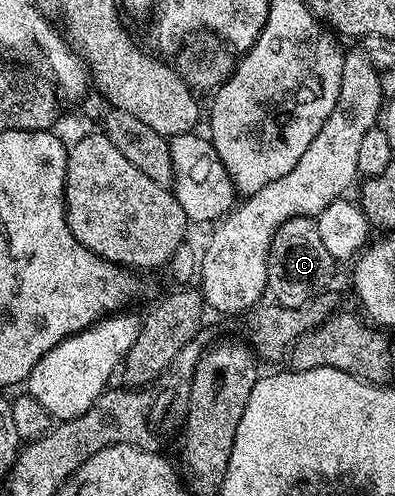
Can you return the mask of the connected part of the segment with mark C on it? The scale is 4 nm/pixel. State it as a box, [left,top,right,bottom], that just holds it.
[268,217,335,307]

